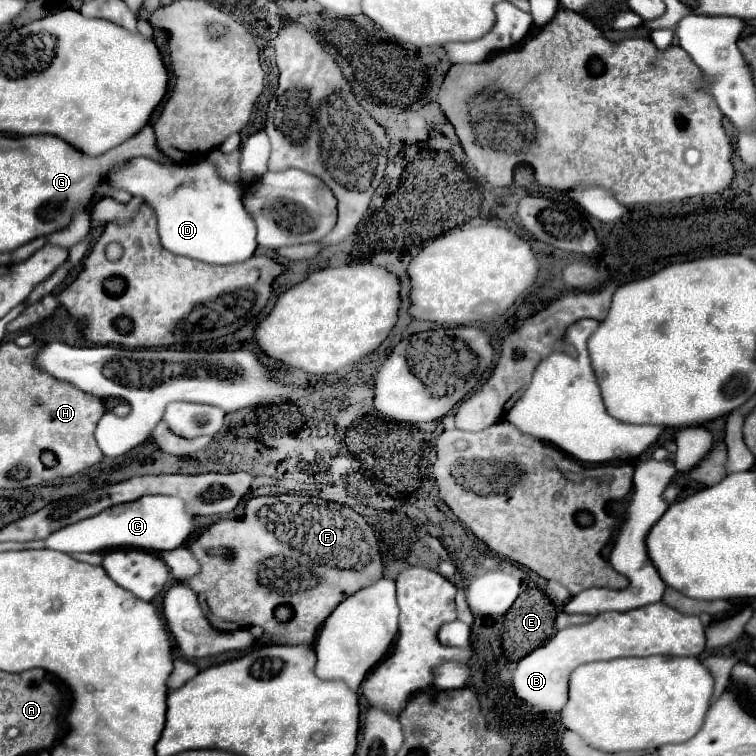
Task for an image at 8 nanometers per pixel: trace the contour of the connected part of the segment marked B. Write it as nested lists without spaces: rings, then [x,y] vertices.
[[[652,603],[626,613],[600,613],[590,623],[572,625],[558,631],[546,645],[528,653],[512,675],[512,687],[528,709],[538,713],[558,713],[568,701],[568,677],[584,663],[610,661],[618,657],[698,657],[704,651],[704,625],[696,615],[684,615],[664,603]]]

